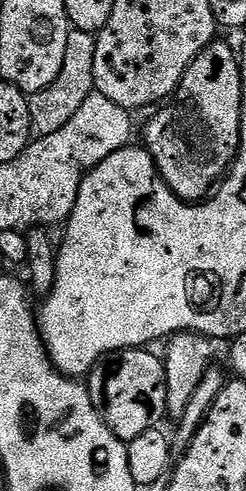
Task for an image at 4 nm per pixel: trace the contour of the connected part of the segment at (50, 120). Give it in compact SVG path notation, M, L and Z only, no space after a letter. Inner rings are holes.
M72 28L66 38L66 59L62 62L62 70L58 70L58 78L50 82L42 90L31 93L28 97L30 102L30 126L33 137L55 134L62 130L74 114L78 114L78 109L86 98L94 91L94 50L96 49L96 38L91 32L83 32L77 28Z

